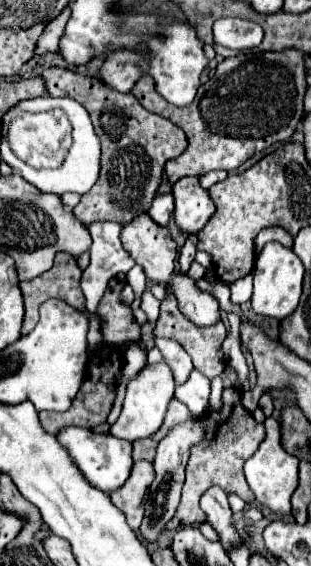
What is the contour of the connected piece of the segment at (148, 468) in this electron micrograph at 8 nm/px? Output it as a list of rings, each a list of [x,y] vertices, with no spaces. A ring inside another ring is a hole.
[[[137,460],[133,464],[133,470],[125,482],[125,486],[117,488],[113,494],[111,494],[111,500],[117,508],[121,508],[127,516],[127,524],[137,530],[141,520],[143,520],[143,498],[151,486],[155,478],[155,470],[149,462],[145,460]]]

